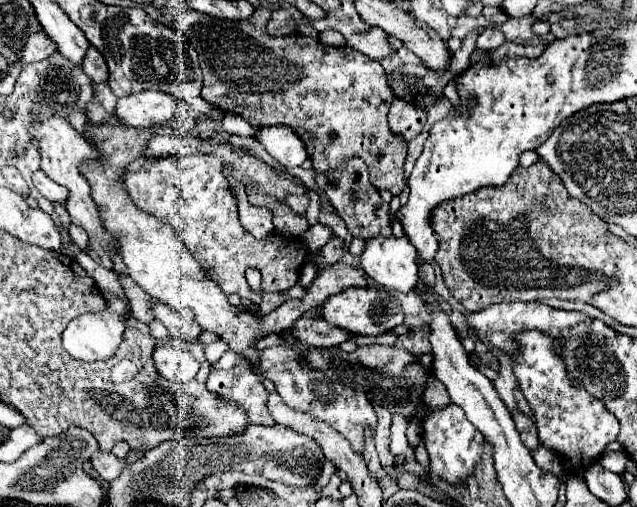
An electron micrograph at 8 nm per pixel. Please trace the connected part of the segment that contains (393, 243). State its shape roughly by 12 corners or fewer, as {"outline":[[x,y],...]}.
{"outline":[[406,237],[366,239],[360,267],[384,289],[416,287]]}

